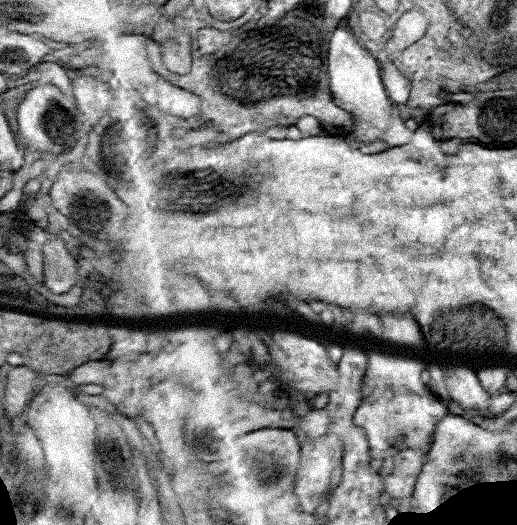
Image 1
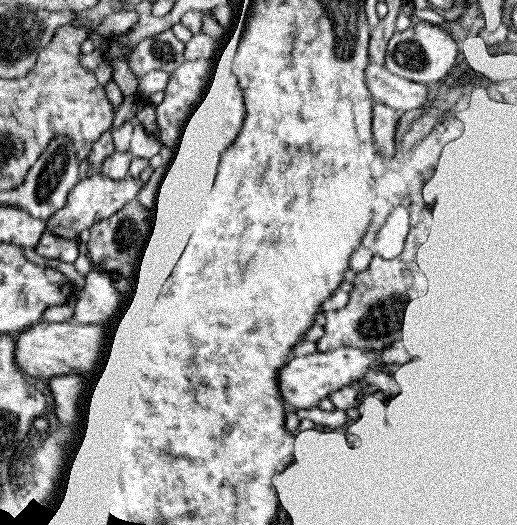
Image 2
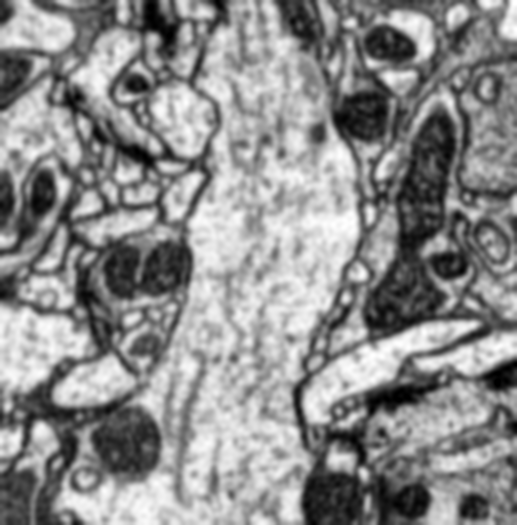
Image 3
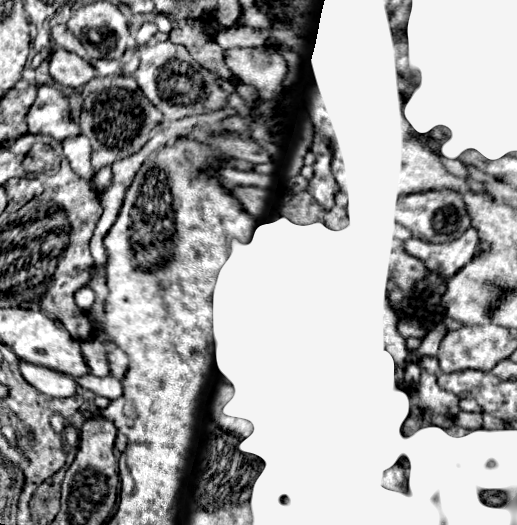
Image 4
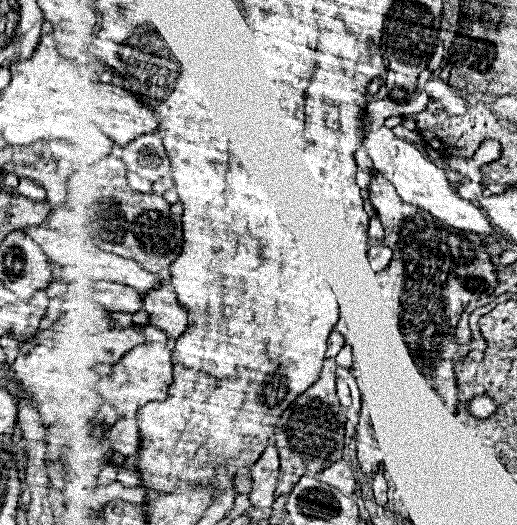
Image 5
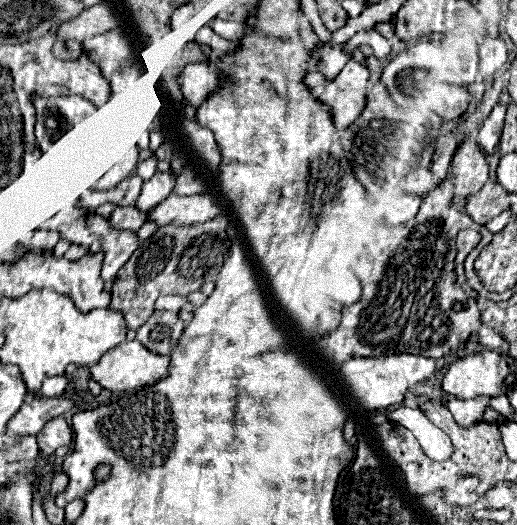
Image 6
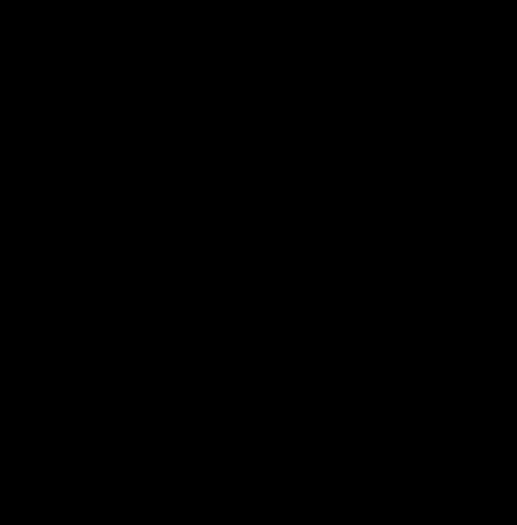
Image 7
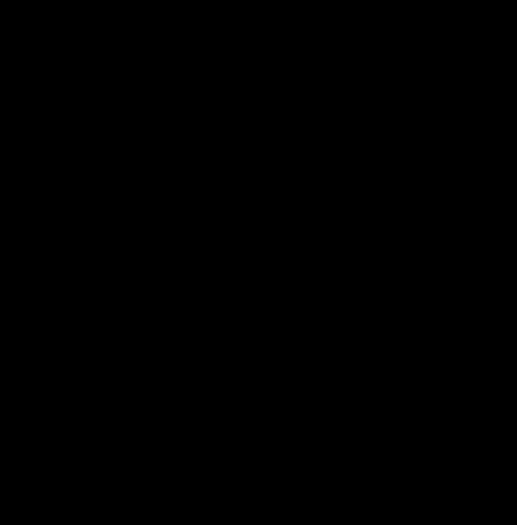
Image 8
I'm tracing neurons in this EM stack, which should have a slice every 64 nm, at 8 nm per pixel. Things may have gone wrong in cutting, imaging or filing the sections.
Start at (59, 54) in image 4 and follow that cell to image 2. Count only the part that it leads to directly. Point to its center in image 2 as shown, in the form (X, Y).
(403, 95)

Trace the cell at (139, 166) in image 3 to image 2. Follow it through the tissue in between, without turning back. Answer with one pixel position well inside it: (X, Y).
(141, 145)

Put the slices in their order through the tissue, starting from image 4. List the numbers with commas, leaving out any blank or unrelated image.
4, 1, 6, 5, 3, 2

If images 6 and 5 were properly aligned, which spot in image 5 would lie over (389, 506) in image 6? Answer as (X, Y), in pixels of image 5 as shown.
(433, 37)

